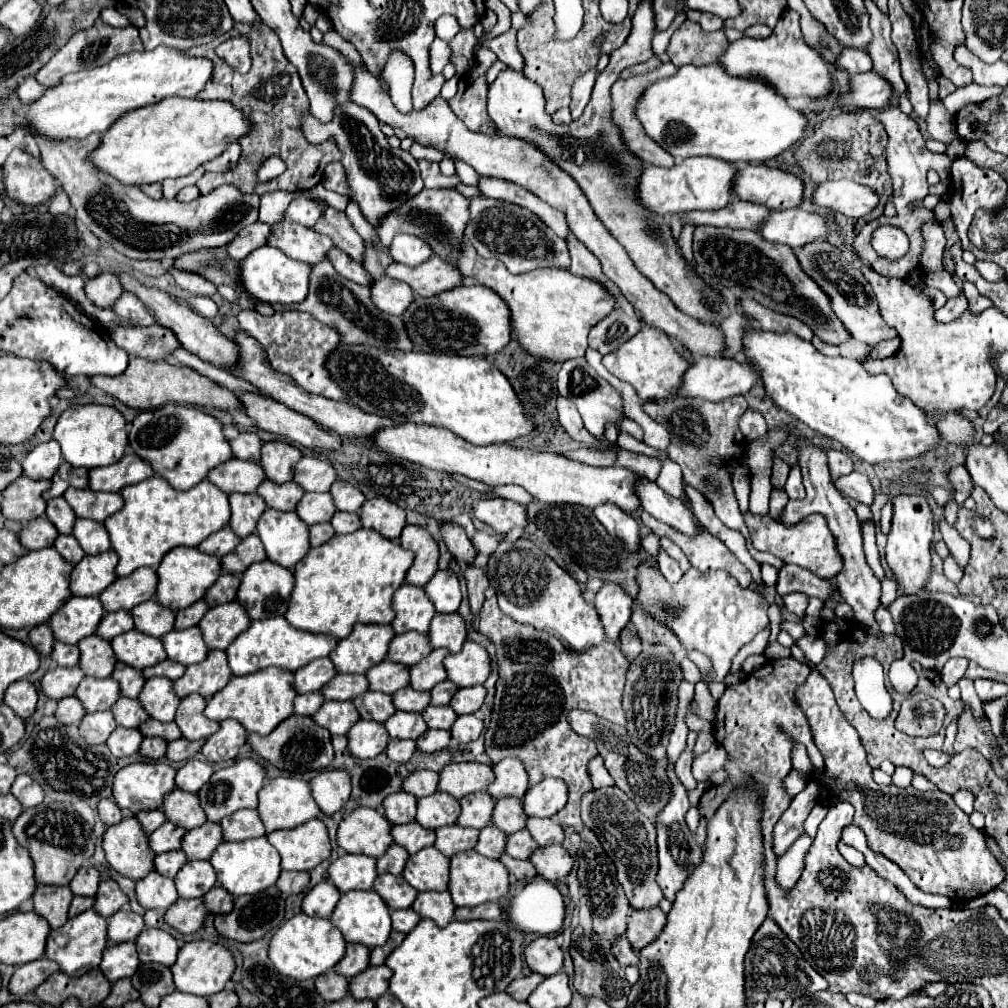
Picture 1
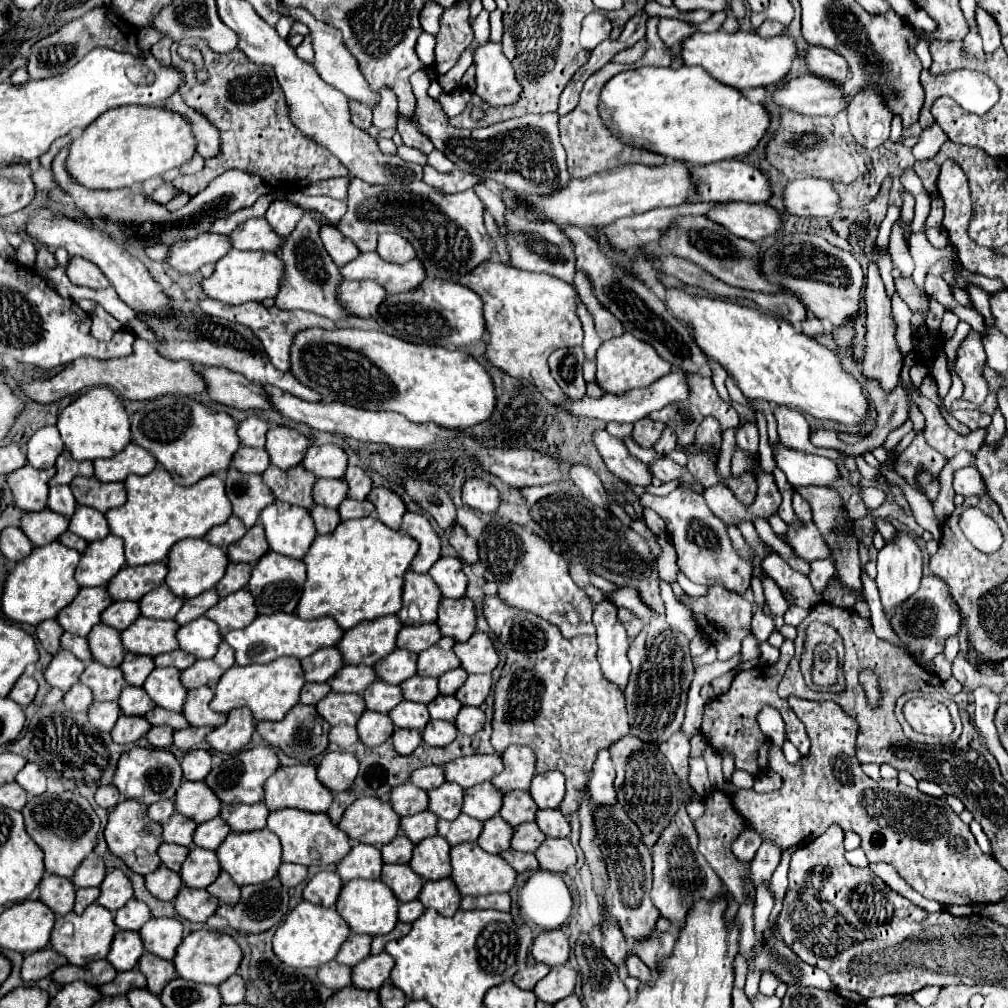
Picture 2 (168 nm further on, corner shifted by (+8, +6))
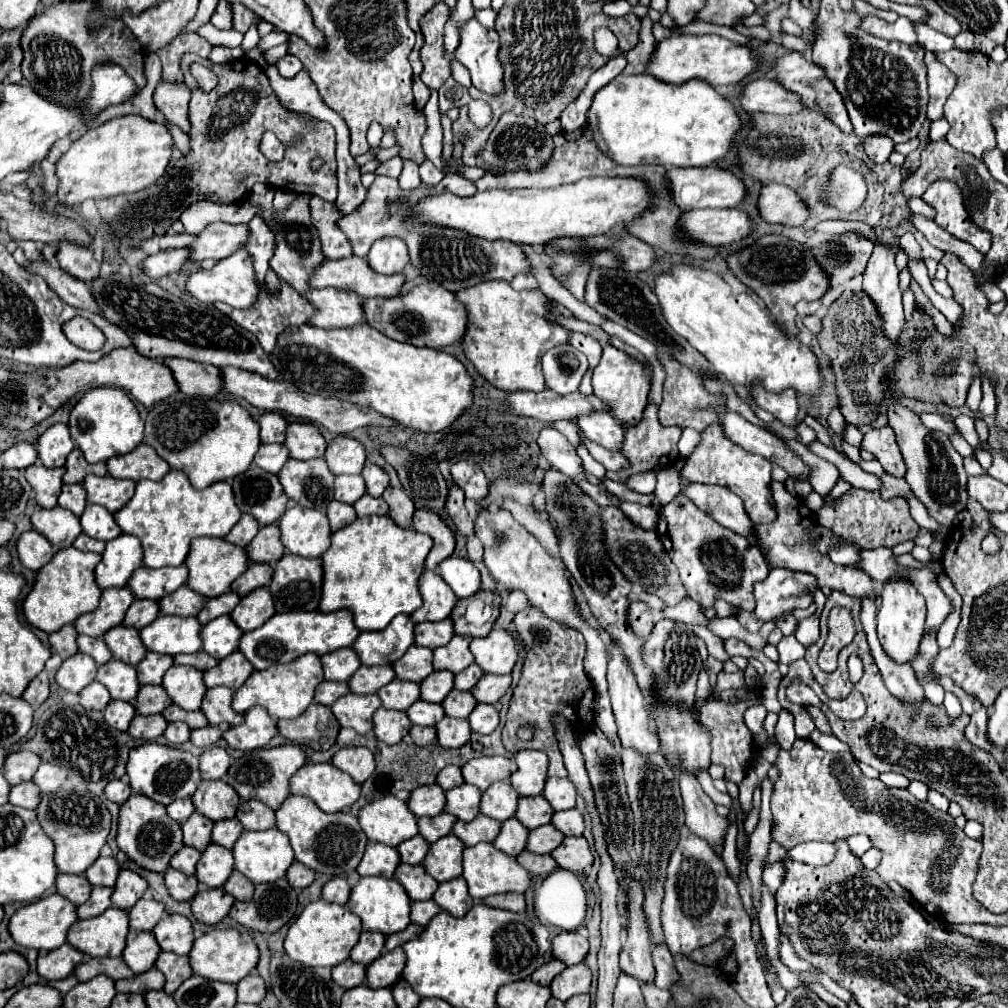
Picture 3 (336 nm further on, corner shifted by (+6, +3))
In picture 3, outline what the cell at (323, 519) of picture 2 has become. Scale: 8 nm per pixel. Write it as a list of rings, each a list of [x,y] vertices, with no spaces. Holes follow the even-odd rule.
[[[331,501],[327,507],[327,517],[331,523],[331,531],[339,531],[341,527],[353,523],[357,519],[357,513],[355,513],[353,505],[349,505],[349,503]]]

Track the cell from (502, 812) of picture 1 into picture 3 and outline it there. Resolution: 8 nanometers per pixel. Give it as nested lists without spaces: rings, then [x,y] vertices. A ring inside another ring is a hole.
[[[537,795],[537,797],[521,797],[515,817],[527,829],[535,829],[539,825],[551,823],[551,815],[553,815],[553,809],[547,803],[547,799],[543,795]]]

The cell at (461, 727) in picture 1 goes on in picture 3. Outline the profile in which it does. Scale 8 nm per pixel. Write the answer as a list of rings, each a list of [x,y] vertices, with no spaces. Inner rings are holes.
[[[479,703],[475,707],[475,711],[469,715],[469,723],[471,729],[477,733],[493,733],[499,725],[499,711],[493,705],[487,703]]]

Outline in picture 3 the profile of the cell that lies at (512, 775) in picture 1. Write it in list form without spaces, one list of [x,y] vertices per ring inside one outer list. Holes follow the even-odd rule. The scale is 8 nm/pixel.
[[[525,749],[515,755],[515,763],[519,767],[517,773],[511,775],[511,785],[519,795],[531,795],[531,791],[543,791],[547,779],[549,759],[543,751]]]

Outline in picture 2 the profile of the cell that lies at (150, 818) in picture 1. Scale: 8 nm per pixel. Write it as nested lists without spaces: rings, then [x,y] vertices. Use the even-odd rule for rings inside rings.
[[[163,800],[163,802],[151,804],[151,806],[147,808],[147,816],[149,816],[153,822],[159,822],[159,824],[167,822],[173,812],[175,812],[175,810],[173,810],[173,800]]]

